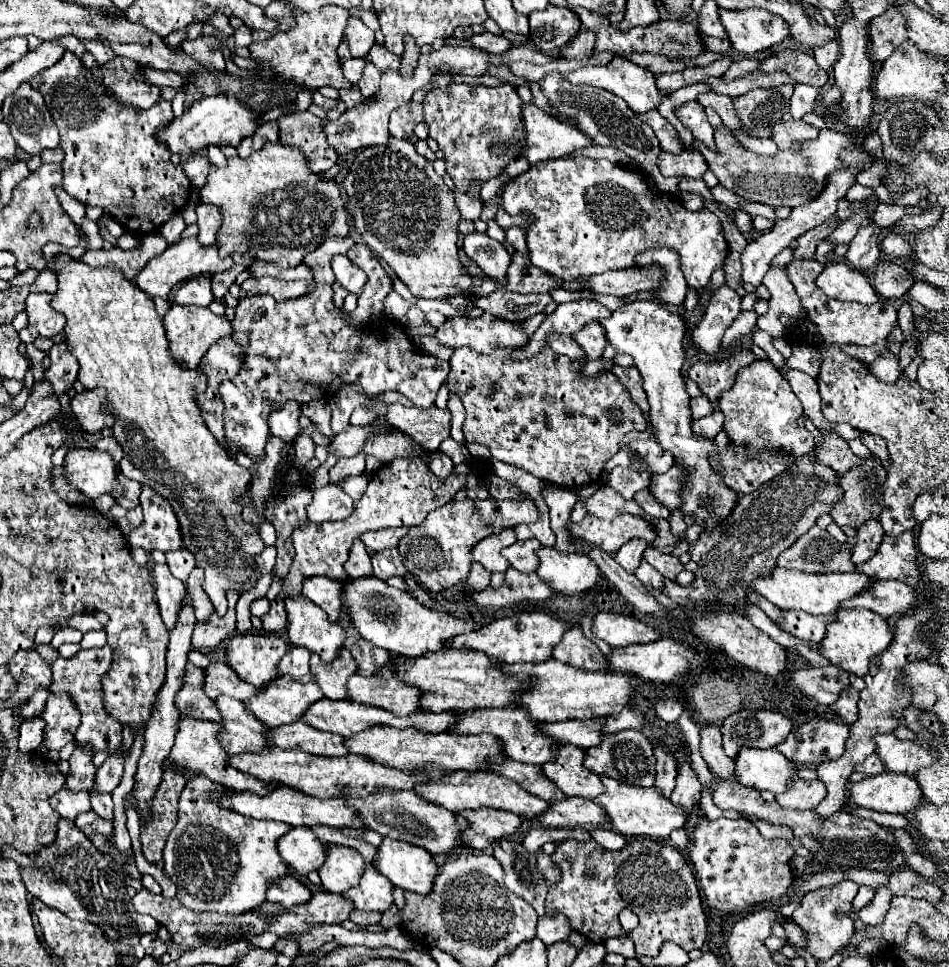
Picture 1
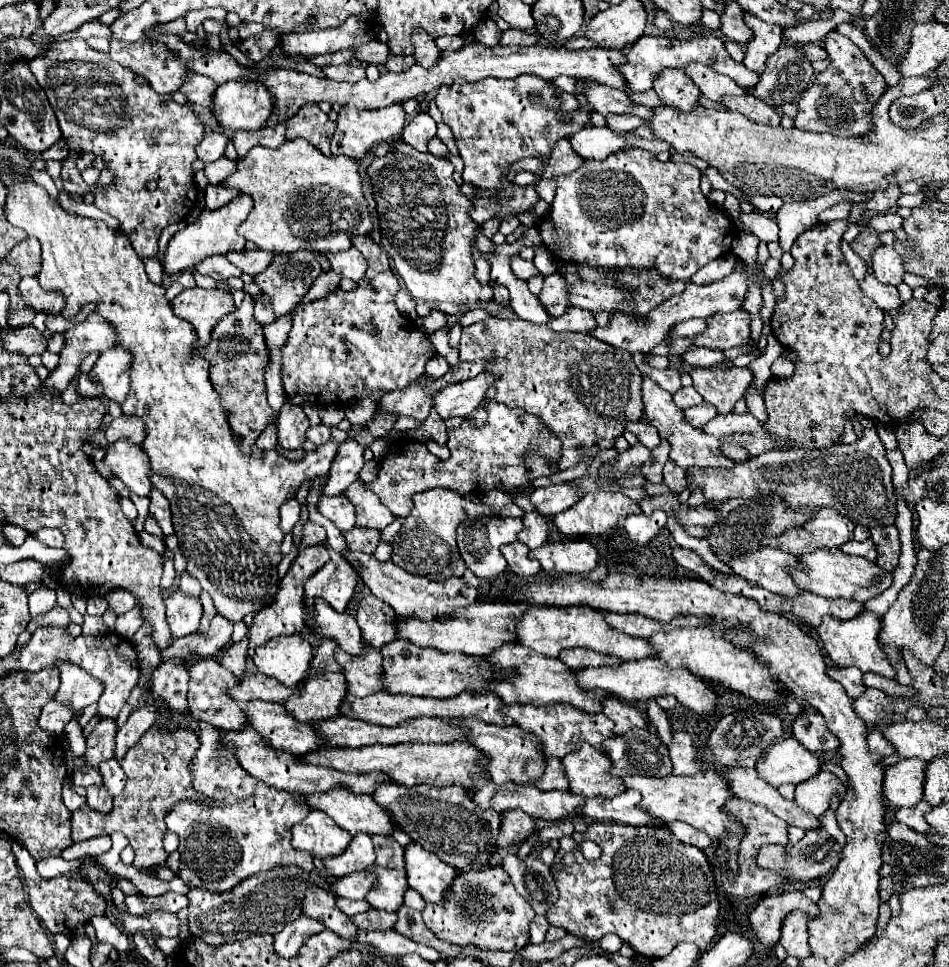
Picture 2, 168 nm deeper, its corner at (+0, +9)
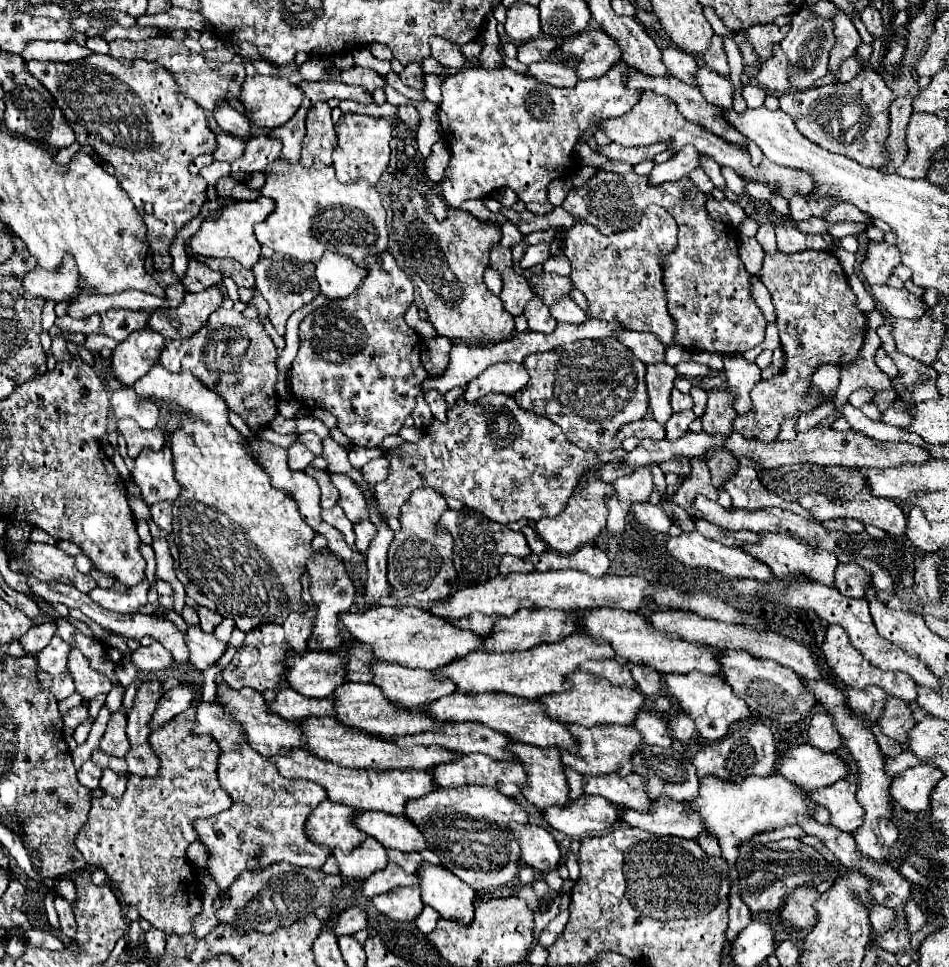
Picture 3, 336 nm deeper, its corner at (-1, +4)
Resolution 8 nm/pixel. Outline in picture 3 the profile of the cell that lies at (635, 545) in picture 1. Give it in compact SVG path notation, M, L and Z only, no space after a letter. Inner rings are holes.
M635 503L631 507L633 517L637 523L645 525L647 529L655 531L655 533L667 533L671 527L671 519L667 517L667 513L659 507L659 505L651 505L651 503Z

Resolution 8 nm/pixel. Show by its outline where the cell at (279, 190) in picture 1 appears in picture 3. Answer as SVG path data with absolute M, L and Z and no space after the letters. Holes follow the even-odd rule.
M279 159L279 161L269 163L263 169L263 175L265 175L265 183L259 189L259 195L271 197L275 201L275 209L263 223L255 225L255 237L261 245L271 247L275 253L291 255L299 261L313 261L313 263L325 251L335 251L363 265L363 259L367 255L379 255L379 251L387 251L389 231L387 231L383 201L377 189L365 179L355 179L351 183L339 183L339 179L335 177L335 169L319 163L317 159L311 167L303 167L301 163L287 163Z

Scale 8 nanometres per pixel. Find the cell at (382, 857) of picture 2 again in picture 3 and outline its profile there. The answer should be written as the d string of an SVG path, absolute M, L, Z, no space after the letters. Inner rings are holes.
M387 849L387 857L389 857L389 861L397 863L405 873L415 873L417 867L421 867L425 863L419 853L403 853L403 851L395 851L395 849Z

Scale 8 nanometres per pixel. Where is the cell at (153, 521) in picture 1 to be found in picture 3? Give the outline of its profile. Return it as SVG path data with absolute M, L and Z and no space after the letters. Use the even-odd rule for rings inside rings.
M161 501L149 507L151 509L151 519L165 531L171 533L171 503L169 501Z

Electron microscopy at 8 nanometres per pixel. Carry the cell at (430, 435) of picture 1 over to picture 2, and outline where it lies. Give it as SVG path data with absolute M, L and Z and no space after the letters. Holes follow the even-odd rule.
M482 372L476 378L470 378L466 382L446 386L434 396L434 408L444 420L448 420L450 416L464 418L482 404L486 390L494 384L494 380L498 380L498 376L490 372Z

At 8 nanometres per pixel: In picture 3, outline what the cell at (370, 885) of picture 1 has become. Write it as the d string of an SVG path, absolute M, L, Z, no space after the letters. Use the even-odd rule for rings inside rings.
M417 885L395 887L383 895L377 895L371 901L379 913L387 915L393 921L401 921L401 923L403 921L415 921L423 909L421 891Z

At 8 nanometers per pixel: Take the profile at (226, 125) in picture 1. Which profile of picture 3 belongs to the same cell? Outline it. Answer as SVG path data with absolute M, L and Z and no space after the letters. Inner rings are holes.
M255 75L255 77L247 77L247 79L243 81L239 101L245 105L247 115L249 115L249 121L251 121L255 127L273 129L273 127L285 125L285 123L295 115L295 111L299 109L301 101L303 101L303 91L299 91L299 87L293 85L293 83L291 83L289 79L285 79L285 77Z

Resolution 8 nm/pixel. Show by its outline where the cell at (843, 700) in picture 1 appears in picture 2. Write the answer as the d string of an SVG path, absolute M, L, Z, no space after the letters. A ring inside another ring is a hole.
M868 688L860 698L856 698L854 710L866 724L878 724L882 720L888 720L894 712L886 694L876 688Z

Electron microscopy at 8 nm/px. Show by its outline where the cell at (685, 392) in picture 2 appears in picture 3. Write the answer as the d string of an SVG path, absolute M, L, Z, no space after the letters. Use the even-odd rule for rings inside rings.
M673 389L673 391L671 391L671 407L673 407L675 413L677 413L677 411L691 409L691 407L693 407L693 399L691 399L691 395L683 395L683 393L679 393L677 389Z

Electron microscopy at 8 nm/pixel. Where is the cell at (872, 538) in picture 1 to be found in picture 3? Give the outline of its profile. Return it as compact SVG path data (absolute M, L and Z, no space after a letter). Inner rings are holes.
M843 563L839 565L839 571L835 571L835 585L839 593L861 599L871 587L871 573L857 563Z

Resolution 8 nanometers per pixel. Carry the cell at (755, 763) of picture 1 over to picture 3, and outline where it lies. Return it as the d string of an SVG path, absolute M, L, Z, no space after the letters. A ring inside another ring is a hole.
M795 745L781 755L777 773L811 793L847 777L849 769L835 753L823 753L811 745Z

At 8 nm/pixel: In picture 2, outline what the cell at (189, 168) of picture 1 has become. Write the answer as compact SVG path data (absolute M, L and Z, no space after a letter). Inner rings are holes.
M212 132L200 142L200 146L196 148L196 154L202 162L216 162L218 158L224 156L224 148L228 142L230 142L228 136L220 134L220 132Z

